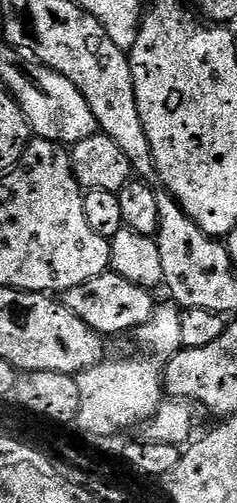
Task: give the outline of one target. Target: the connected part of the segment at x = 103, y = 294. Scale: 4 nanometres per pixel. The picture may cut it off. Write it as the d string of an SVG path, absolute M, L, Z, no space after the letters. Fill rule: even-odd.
M106 272L87 280L87 284L79 284L64 291L63 301L66 308L75 312L83 324L87 324L87 328L96 334L110 336L109 334L125 334L128 330L129 333L136 332L140 326L147 324L153 315L153 297L150 291L139 288L139 284L131 284L131 280L123 280L123 276Z

